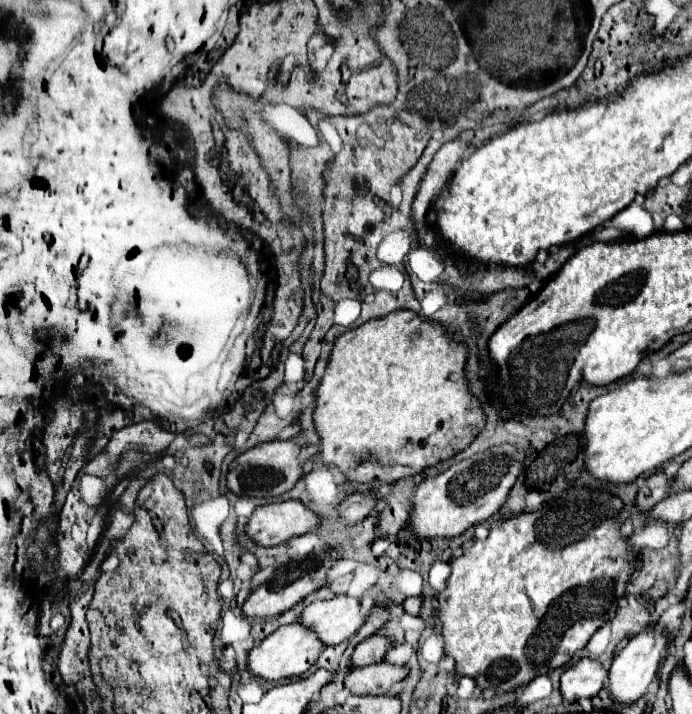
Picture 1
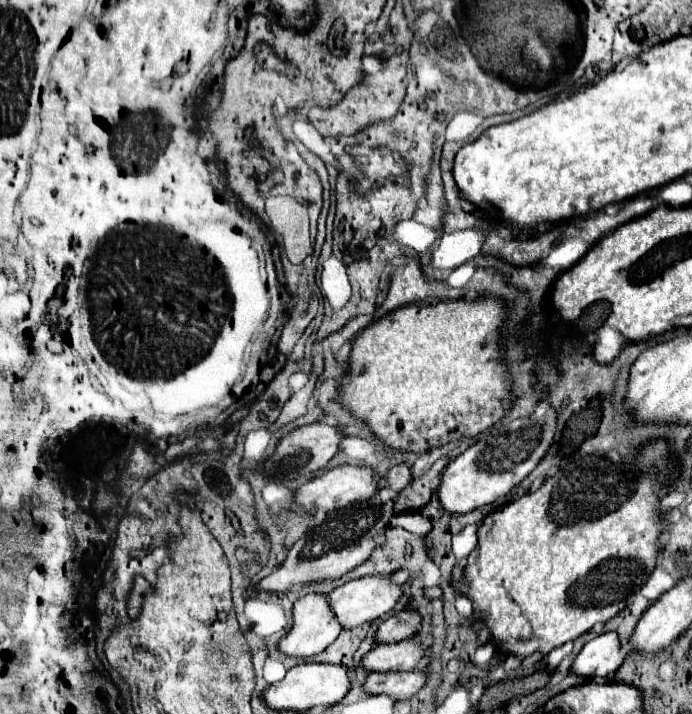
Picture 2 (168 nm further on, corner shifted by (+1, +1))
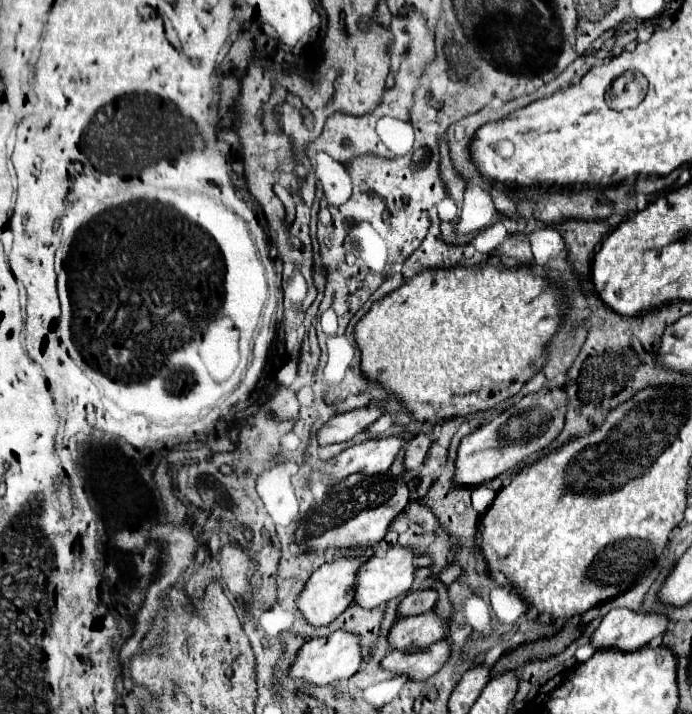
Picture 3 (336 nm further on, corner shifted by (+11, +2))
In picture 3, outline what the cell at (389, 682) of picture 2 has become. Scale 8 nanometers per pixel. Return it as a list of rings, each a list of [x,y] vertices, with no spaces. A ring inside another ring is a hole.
[[[447,638],[431,644],[421,650],[393,650],[381,660],[381,666],[387,670],[397,670],[401,674],[409,674],[411,678],[429,678],[439,672],[441,666],[451,656],[451,642]]]

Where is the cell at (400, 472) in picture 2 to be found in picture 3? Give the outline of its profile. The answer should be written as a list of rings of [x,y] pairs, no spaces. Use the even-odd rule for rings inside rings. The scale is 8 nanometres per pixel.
[[[417,434],[407,444],[407,448],[405,448],[405,468],[407,470],[413,470],[425,462],[431,442],[433,442],[433,434]]]

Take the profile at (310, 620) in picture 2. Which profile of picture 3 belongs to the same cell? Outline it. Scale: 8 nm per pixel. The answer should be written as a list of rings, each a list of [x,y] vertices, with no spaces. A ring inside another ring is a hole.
[[[347,556],[347,558],[337,558],[331,562],[325,562],[323,566],[319,566],[313,572],[309,582],[305,584],[305,590],[297,598],[299,610],[305,614],[305,618],[313,626],[329,624],[333,618],[337,618],[353,602],[353,590],[357,584],[357,570],[361,568],[361,564],[363,564],[363,558]]]

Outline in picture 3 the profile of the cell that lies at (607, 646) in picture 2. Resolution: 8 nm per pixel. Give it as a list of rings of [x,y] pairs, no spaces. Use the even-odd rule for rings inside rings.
[[[613,608],[595,630],[591,644],[595,648],[619,646],[621,650],[637,650],[663,636],[669,626],[665,612],[643,612],[629,608]]]

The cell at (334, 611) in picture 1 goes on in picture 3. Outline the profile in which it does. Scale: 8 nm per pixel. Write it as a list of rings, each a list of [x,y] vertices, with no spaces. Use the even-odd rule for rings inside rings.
[[[397,546],[387,548],[381,554],[371,556],[359,570],[353,602],[361,604],[365,608],[373,608],[373,606],[381,606],[383,602],[389,602],[389,600],[397,598],[399,594],[409,592],[409,588],[413,584],[413,578],[415,578],[415,570],[417,570],[415,558],[417,558],[417,554],[415,554],[413,548],[397,548]]]

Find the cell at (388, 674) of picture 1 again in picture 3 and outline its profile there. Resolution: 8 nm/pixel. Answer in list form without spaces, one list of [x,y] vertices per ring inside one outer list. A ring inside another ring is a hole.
[[[435,610],[399,618],[389,632],[389,644],[393,650],[401,646],[429,646],[429,642],[437,642],[445,638],[449,630],[449,620],[441,618]]]

